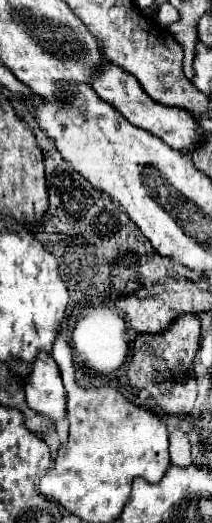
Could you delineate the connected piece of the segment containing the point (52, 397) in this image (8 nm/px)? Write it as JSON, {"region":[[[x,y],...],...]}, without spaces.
{"region":[[[39,355],[31,375],[25,379],[27,405],[51,421],[65,417],[65,387],[61,373],[51,355]]]}

